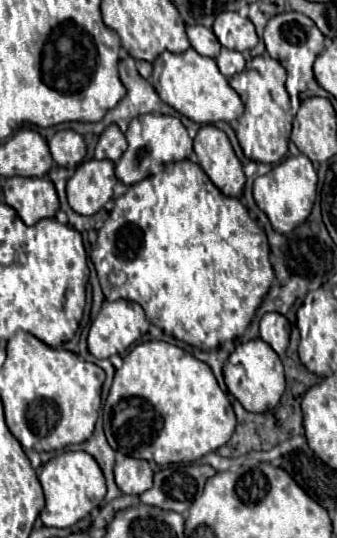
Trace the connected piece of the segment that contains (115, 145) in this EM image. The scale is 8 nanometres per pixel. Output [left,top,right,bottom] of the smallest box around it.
[95,124,127,162]

